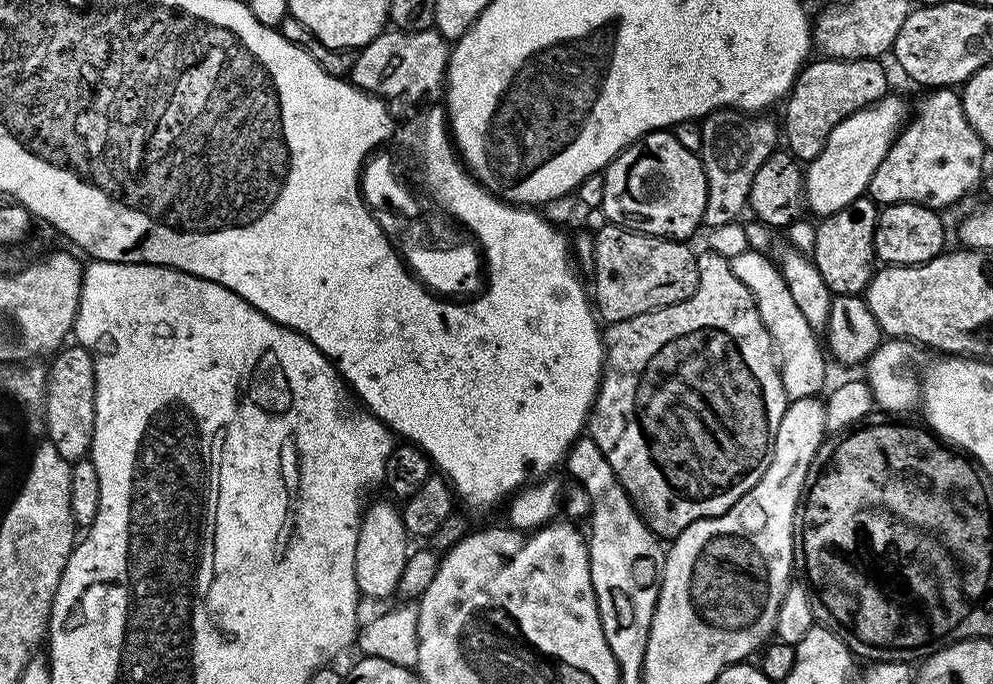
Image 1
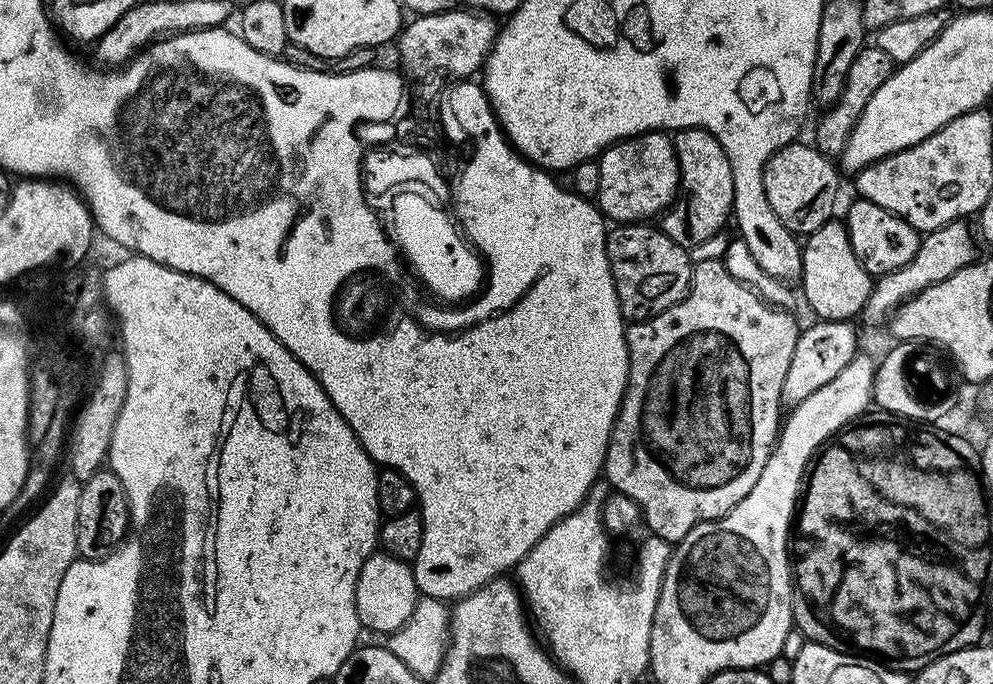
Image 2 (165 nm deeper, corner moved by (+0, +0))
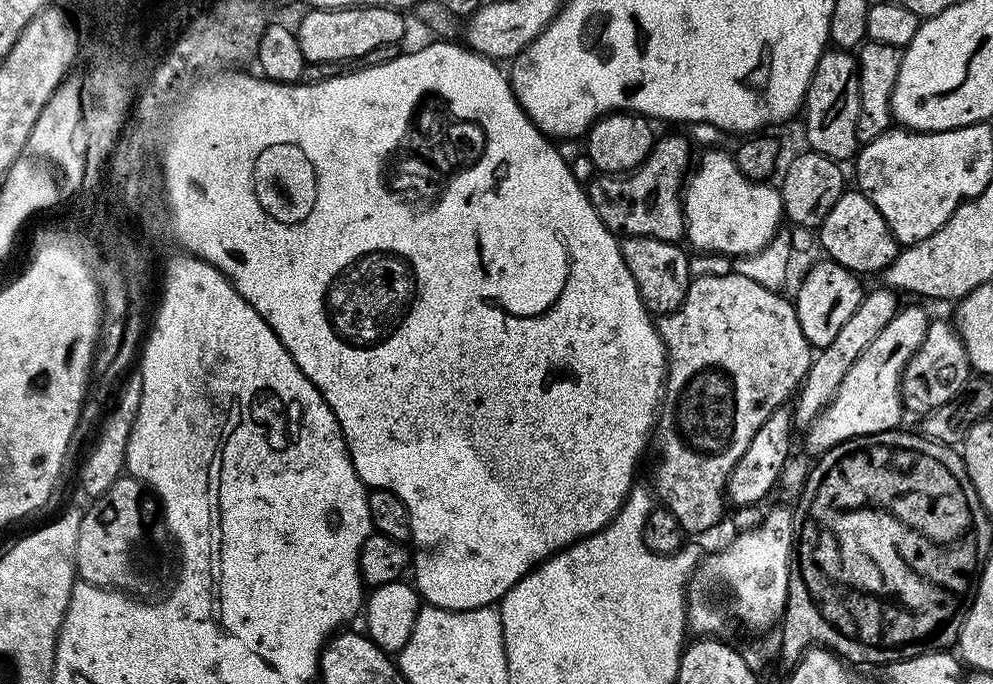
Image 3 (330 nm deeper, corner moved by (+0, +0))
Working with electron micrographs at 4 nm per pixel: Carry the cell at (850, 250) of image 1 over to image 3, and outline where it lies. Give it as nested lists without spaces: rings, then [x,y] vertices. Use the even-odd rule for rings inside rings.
[[[820,258],[805,274],[800,289],[797,290],[796,296],[794,295],[794,303],[802,334],[806,334],[806,342],[812,345],[813,349],[830,346],[830,342],[838,334],[838,329],[851,318],[854,310],[858,310],[866,291],[865,285],[860,285],[860,280],[861,277],[857,273],[827,258]]]

